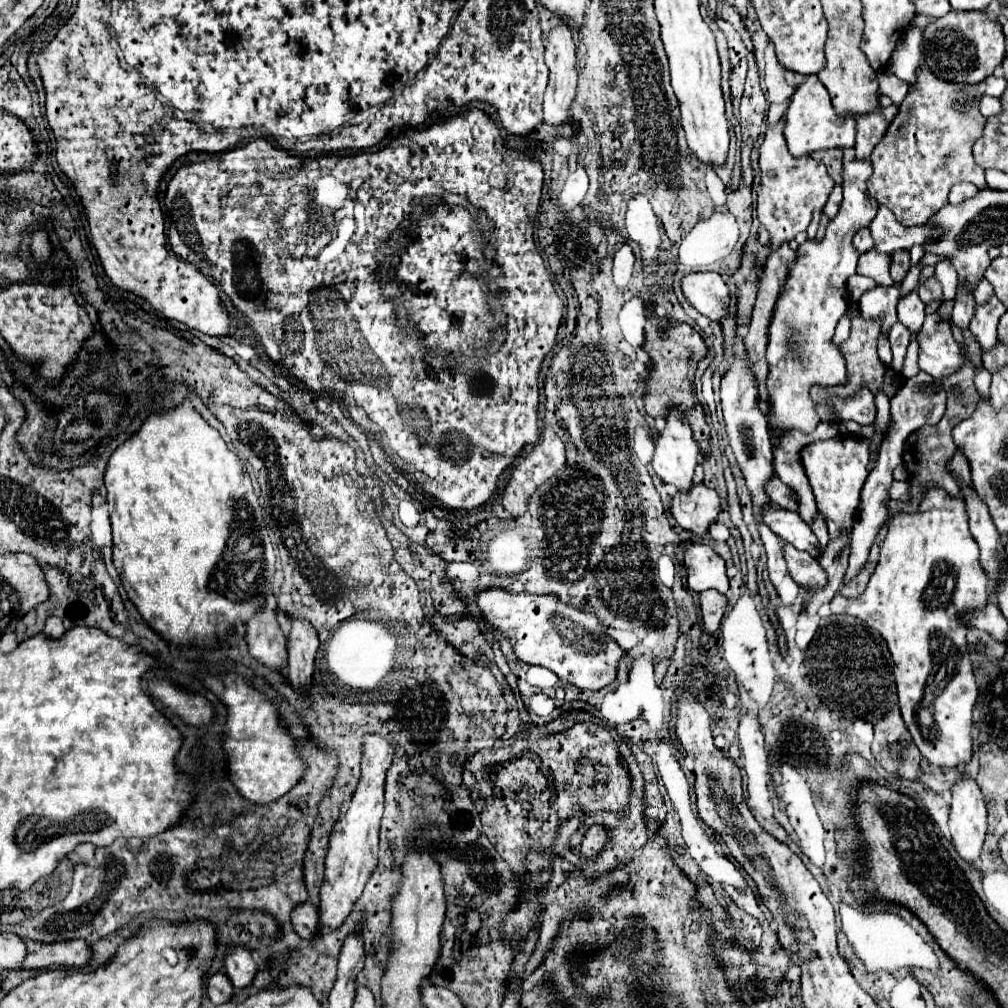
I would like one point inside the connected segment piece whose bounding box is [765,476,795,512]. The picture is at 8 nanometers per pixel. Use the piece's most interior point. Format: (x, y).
(779, 495)

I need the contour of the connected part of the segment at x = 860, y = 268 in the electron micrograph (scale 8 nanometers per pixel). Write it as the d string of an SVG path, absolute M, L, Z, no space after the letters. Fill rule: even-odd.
M869 250L861 254L857 264L857 274L873 278L879 286L893 286L893 278L889 276L891 254L879 254L877 250Z

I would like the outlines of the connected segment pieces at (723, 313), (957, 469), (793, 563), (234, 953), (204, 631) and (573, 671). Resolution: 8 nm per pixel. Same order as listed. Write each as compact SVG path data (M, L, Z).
M717 272L687 274L681 288L689 304L705 318L713 322L723 322L725 318L729 318L727 306L731 302L731 294Z
M957 450L957 452L955 452L955 456L949 460L947 468L949 468L949 472L951 472L951 474L957 474L957 476L961 476L965 482L971 482L969 462L967 462L967 458L965 458L959 450Z
M785 544L785 560L793 580L803 588L823 588L827 584L827 574L821 564L807 552L795 550L791 544Z
M229 948L229 954L225 956L225 970L235 988L247 988L247 986L251 986L255 974L257 974L257 964L251 958L249 950Z
M183 400L175 408L159 410L157 414L151 414L143 420L141 428L129 436L123 444L115 448L107 462L105 470L105 490L107 490L107 504L111 512L111 526L113 526L113 566L119 572L121 584L127 590L129 600L137 606L143 620L163 634L173 644L197 644L197 646L215 646L221 636L227 636L233 632L237 620L247 622L255 616L259 606L265 604L265 592L271 586L271 578L275 574L275 550L269 540L269 534L263 526L263 512L259 506L259 500L253 492L251 478L243 466L243 462L237 458L235 452L227 448L223 438L215 428L211 428L203 416L193 408L189 400Z
M485 590L477 596L477 606L483 612L485 620L495 628L505 632L519 660L535 666L549 668L563 682L575 684L581 690L601 690L617 678L619 662L625 656L625 650L607 634L607 626L591 612L581 612L569 604L563 604L553 594L513 594L507 590Z

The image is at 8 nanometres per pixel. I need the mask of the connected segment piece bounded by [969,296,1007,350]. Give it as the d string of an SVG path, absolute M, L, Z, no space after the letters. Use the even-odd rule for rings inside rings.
M991 296L987 304L977 306L975 318L971 318L969 330L973 332L973 336L981 344L981 350L991 350L991 346L995 346L997 324L999 324L999 318L1005 314L1005 310L1007 308L995 296Z

